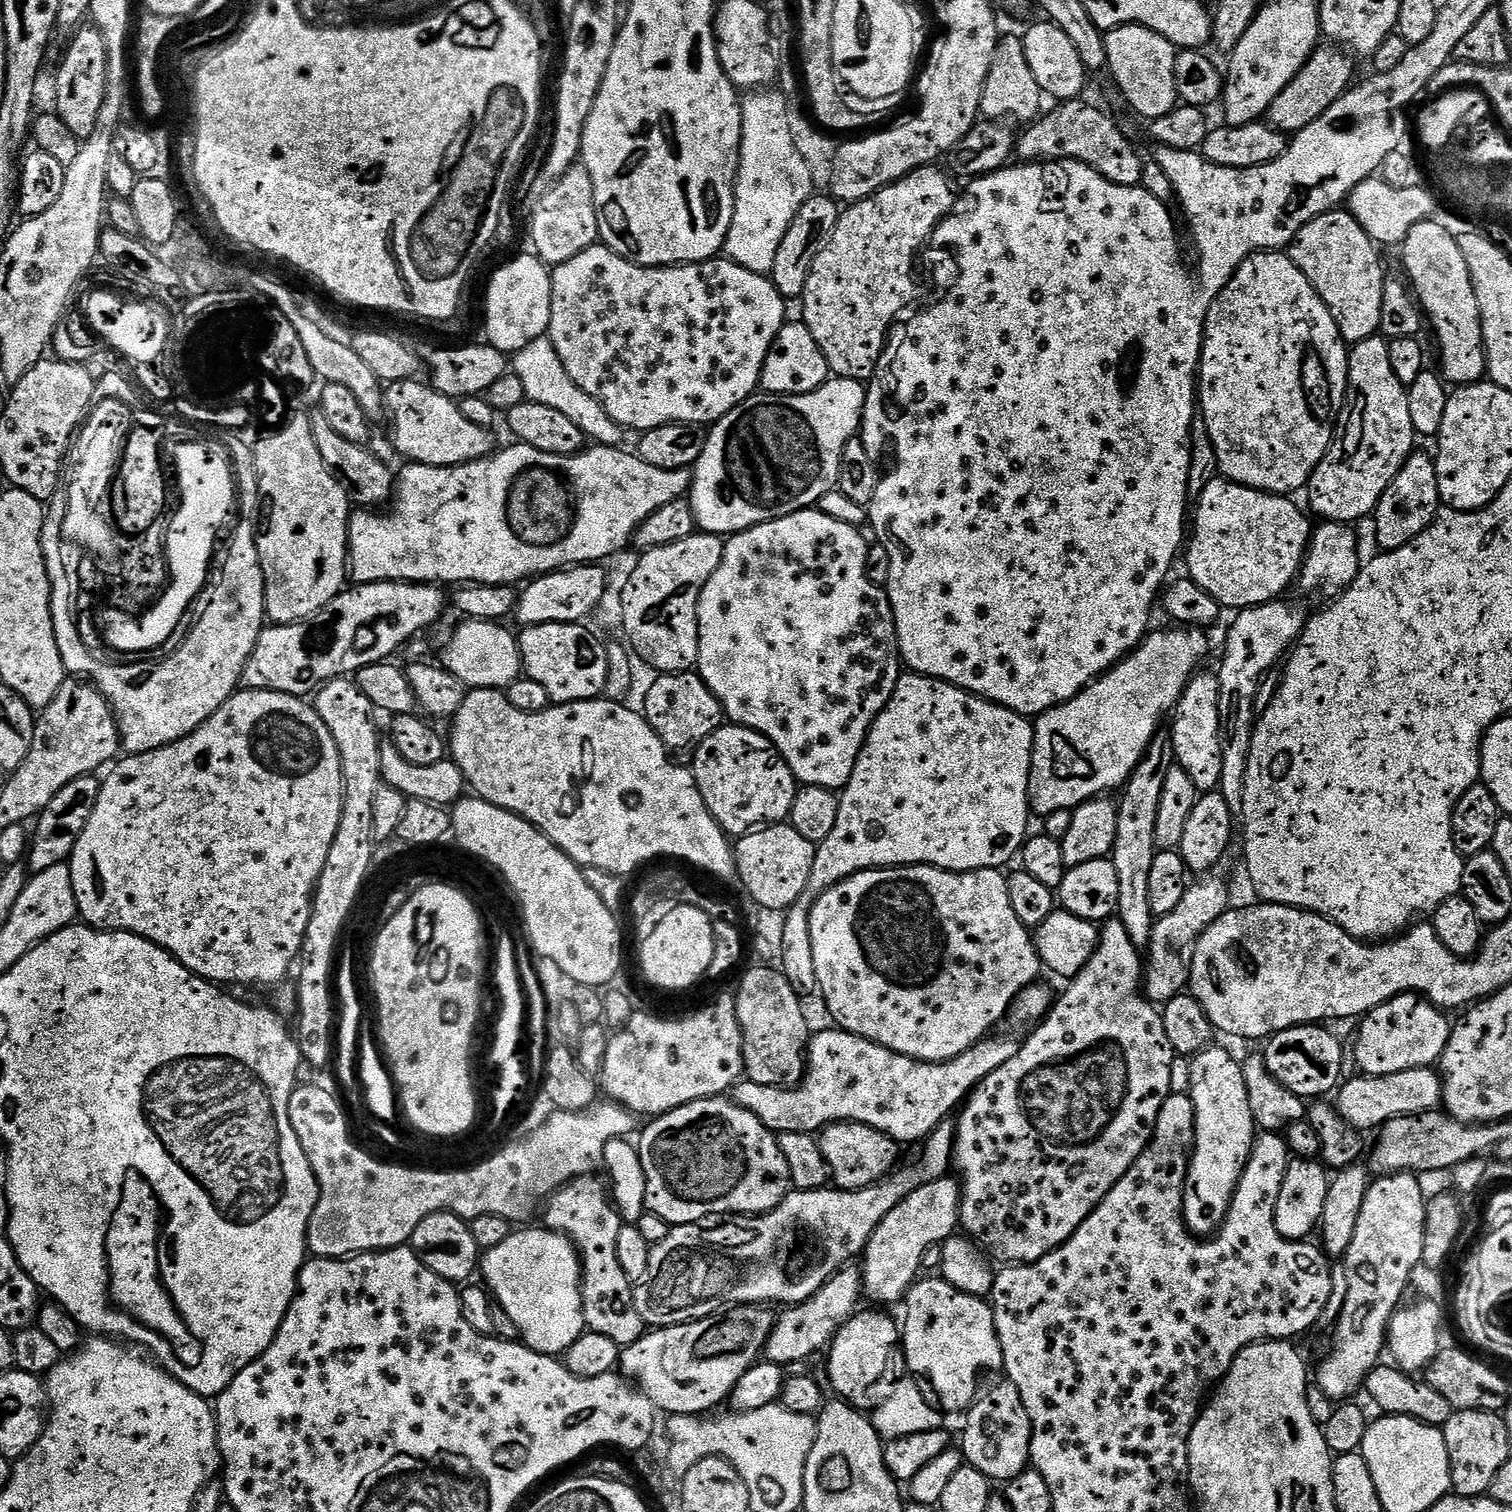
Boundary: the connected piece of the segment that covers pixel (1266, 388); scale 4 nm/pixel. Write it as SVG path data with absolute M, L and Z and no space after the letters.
M1280 250L1256 252L1247 256L1238 266L1230 282L1216 296L1210 306L1208 317L1204 323L1204 345L1200 351L1200 366L1198 369L1198 412L1208 427L1212 445L1216 451L1216 466L1219 475L1234 484L1244 484L1247 488L1257 488L1260 492L1274 492L1277 494L1296 494L1305 487L1309 478L1314 474L1318 462L1328 452L1334 437L1338 432L1338 421L1346 408L1348 395L1348 353L1349 345L1340 337L1338 326L1330 314L1330 310L1322 302L1322 298L1310 286L1306 274L1294 266L1291 255Z

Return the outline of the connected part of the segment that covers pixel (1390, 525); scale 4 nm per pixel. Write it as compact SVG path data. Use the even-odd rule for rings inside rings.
M1413 451L1408 457L1376 507L1376 544L1380 552L1393 552L1406 546L1406 542L1418 538L1418 534L1422 534L1430 527L1442 507L1435 459L1429 453L1427 456L1420 451Z

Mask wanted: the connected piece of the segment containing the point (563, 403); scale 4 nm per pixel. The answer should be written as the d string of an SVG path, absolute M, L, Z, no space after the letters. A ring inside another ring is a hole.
M547 335L538 337L534 342L530 342L530 346L515 353L511 357L510 368L522 381L522 387L526 390L525 400L533 400L566 414L566 418L572 419L578 430L582 430L593 445L618 448L625 443L623 440L626 429L614 422L614 418L606 414L599 402L590 398L590 394L586 394L586 390L582 390L582 386L578 386L578 382L574 382L570 374L566 374L566 366L562 366L562 358L558 358L558 350L554 350L554 342L548 339Z

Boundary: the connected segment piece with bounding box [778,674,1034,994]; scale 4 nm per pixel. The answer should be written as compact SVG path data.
M904 674L896 683L894 694L890 702L876 715L875 722L868 732L864 743L864 749L860 752L858 762L854 766L854 774L850 782L839 793L840 809L838 810L838 823L830 833L830 838L822 842L816 849L814 866L810 870L810 882L806 890L787 909L784 920L784 933L778 937L778 956L782 963L782 971L786 979L796 987L801 994L815 993L816 975L814 974L814 942L810 942L810 918L816 900L826 890L830 890L836 884L840 884L848 876L856 872L864 872L867 868L899 868L914 864L931 864L933 868L944 868L948 872L973 872L979 868L1003 869L1004 864L1017 859L1018 853L1024 847L1024 841L1030 835L1028 829L1028 816L1030 817L1030 805L1028 803L1028 779L1032 773L1032 747L1034 746L1034 724L1029 717L1020 716L1014 710L1003 708L1000 704L994 704L990 700L984 700L981 696L973 696L965 688L956 688L947 684L945 680L935 680L933 676L919 674Z

